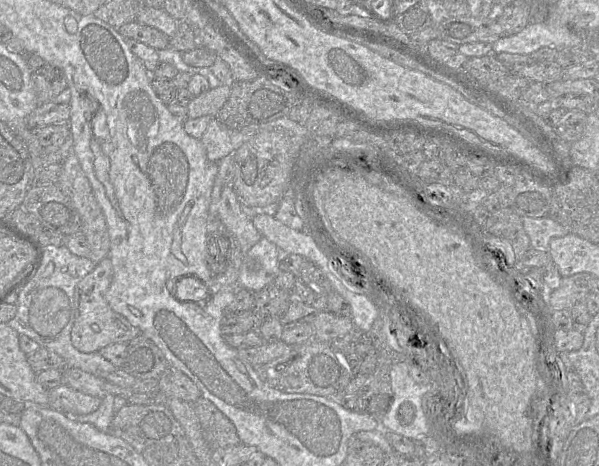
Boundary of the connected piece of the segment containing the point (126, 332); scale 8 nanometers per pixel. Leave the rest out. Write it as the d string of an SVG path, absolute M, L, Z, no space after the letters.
M107 256L98 262L75 287L75 321L71 330L71 343L82 353L93 353L114 343L128 343L141 334L138 327L113 311L106 301L112 280L112 263Z

